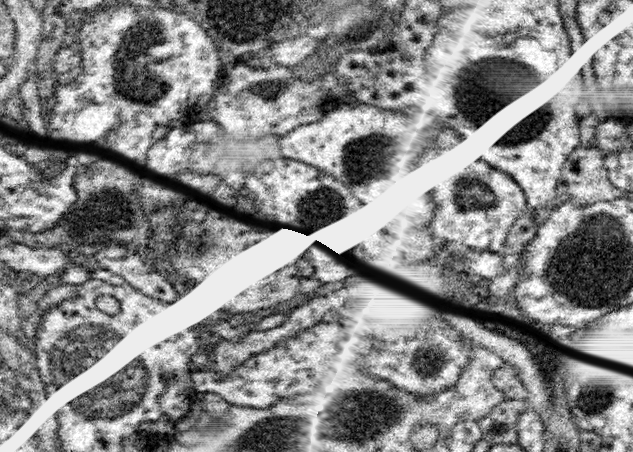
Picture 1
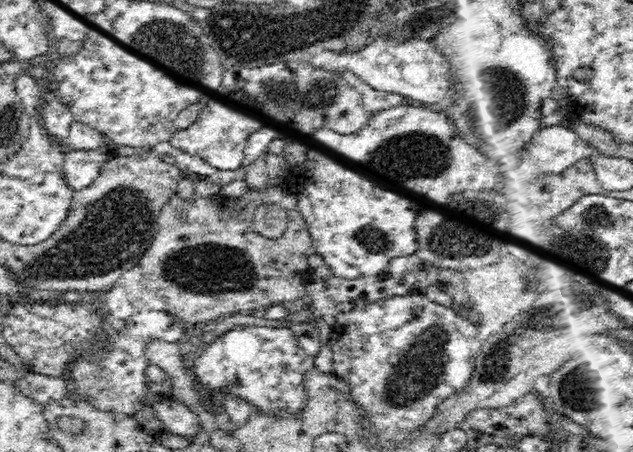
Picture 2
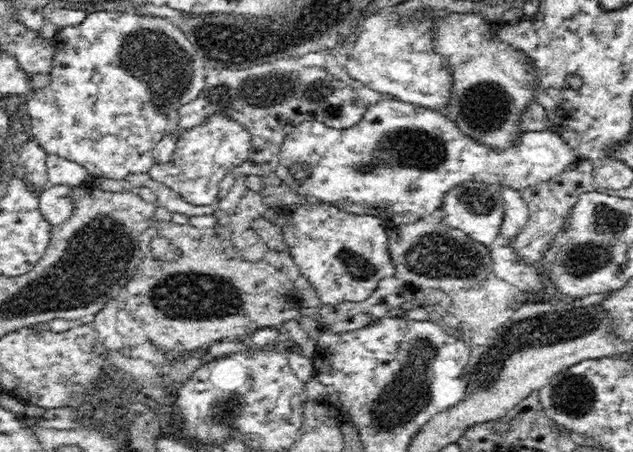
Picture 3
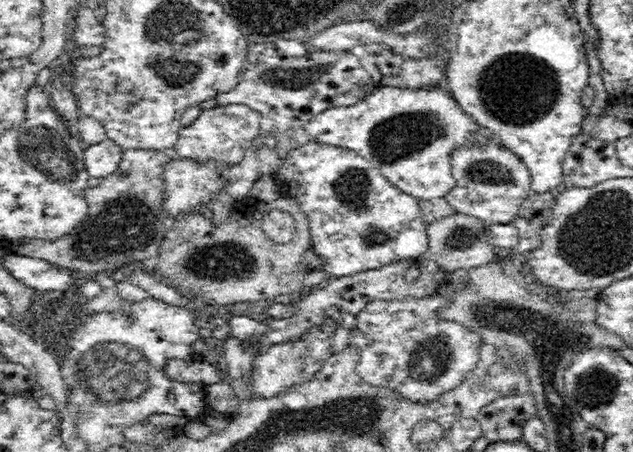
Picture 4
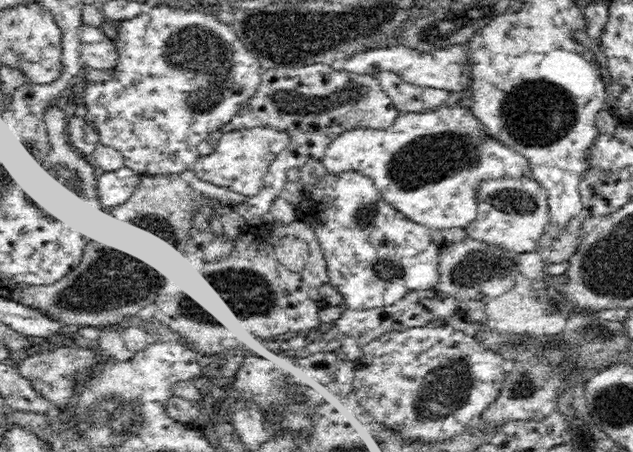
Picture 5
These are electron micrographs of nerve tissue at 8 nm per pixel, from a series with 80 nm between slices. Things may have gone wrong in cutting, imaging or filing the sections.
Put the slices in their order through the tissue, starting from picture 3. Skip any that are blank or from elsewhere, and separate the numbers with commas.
3, 2, 5, 4, 1

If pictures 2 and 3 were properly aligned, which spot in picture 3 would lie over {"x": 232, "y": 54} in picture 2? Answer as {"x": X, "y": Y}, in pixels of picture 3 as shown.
{"x": 216, "y": 60}

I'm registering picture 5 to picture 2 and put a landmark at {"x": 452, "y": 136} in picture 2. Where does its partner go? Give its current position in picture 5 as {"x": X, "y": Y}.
{"x": 491, "y": 131}

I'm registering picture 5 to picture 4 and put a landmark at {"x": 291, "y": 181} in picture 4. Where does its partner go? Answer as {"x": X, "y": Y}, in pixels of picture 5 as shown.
{"x": 308, "y": 210}

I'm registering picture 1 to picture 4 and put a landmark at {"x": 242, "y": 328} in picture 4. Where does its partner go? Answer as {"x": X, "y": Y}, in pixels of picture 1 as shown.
{"x": 233, "y": 338}

